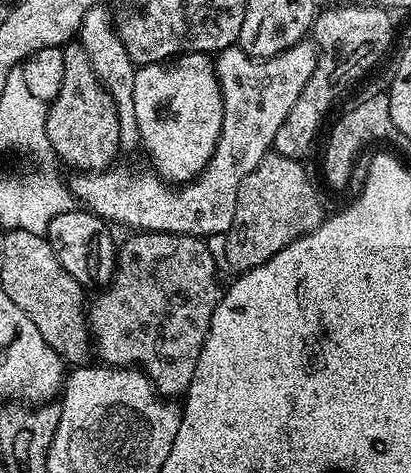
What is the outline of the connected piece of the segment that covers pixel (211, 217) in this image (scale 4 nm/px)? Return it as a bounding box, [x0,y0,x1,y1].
[71,40,317,240]

